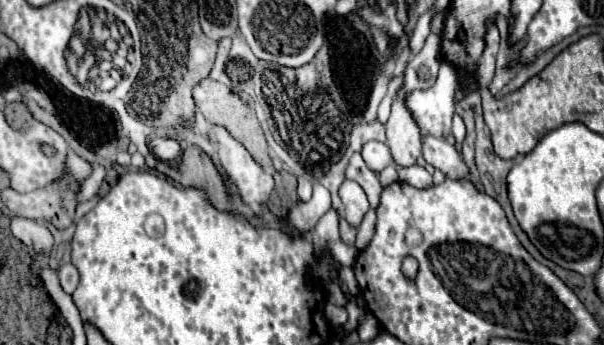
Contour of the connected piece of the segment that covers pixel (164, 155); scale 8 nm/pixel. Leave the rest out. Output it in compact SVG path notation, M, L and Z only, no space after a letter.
M168 134L152 138L148 146L150 146L152 154L154 154L158 160L168 162L168 164L176 162L176 160L182 156L182 142L176 140L174 136L168 136Z

